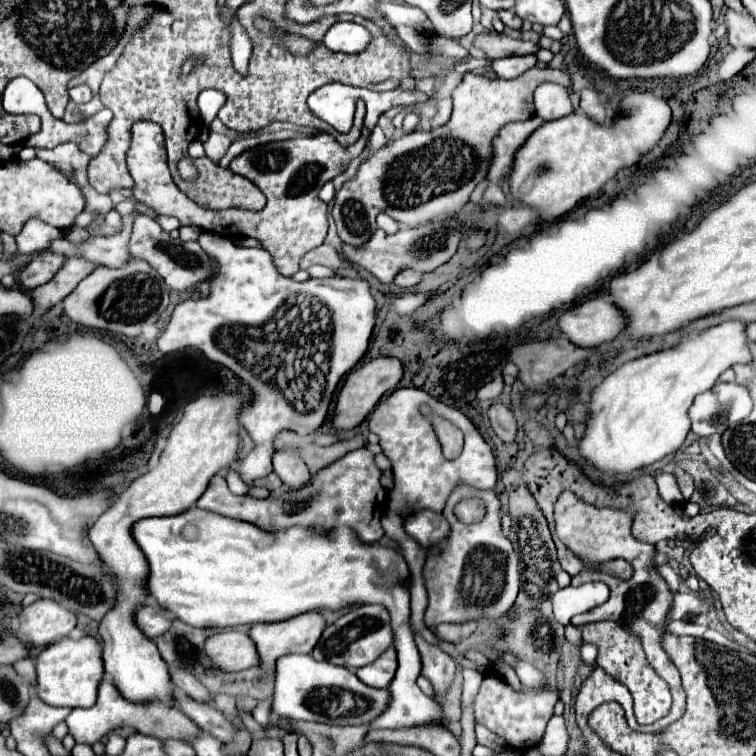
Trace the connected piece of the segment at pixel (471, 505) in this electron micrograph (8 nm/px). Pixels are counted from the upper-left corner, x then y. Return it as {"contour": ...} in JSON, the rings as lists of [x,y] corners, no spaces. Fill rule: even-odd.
{"contour":[[[478,498],[462,500],[462,502],[458,502],[458,506],[456,506],[456,518],[458,518],[460,522],[466,522],[466,524],[480,522],[480,520],[482,520],[482,514],[486,514],[486,508],[482,506],[482,500],[478,500]]]}

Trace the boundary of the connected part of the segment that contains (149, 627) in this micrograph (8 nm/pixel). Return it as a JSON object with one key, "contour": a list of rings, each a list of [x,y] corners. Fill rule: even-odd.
{"contour":[[[142,606],[134,612],[134,622],[148,638],[154,638],[170,628],[172,618],[160,606]]]}

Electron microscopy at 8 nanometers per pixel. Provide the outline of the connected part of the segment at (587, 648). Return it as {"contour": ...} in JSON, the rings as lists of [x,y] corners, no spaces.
{"contour":[[[589,643],[582,644],[580,652],[582,652],[582,660],[584,660],[584,664],[588,664],[588,666],[594,666],[594,664],[596,664],[598,649],[595,645]]]}

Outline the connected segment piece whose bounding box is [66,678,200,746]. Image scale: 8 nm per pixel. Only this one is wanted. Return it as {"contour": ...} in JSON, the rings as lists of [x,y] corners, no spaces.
{"contour":[[[110,678],[102,680],[96,706],[92,706],[90,710],[72,710],[70,716],[66,718],[66,724],[78,744],[90,744],[90,746],[94,742],[98,742],[102,736],[106,736],[112,728],[118,728],[118,726],[134,726],[138,732],[150,734],[160,740],[168,740],[168,738],[192,740],[192,738],[200,736],[200,728],[190,718],[186,718],[186,714],[182,714],[180,710],[168,708],[162,702],[150,702],[148,706],[146,704],[132,704],[118,694],[116,686],[110,684]]]}

